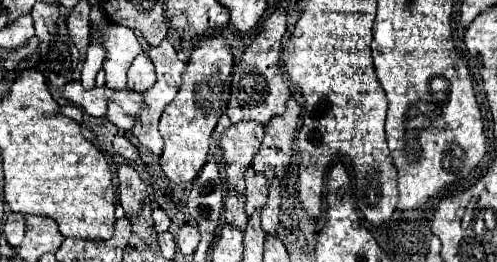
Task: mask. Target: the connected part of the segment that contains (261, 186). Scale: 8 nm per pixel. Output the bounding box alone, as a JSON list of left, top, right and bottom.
[244,167,268,215]

